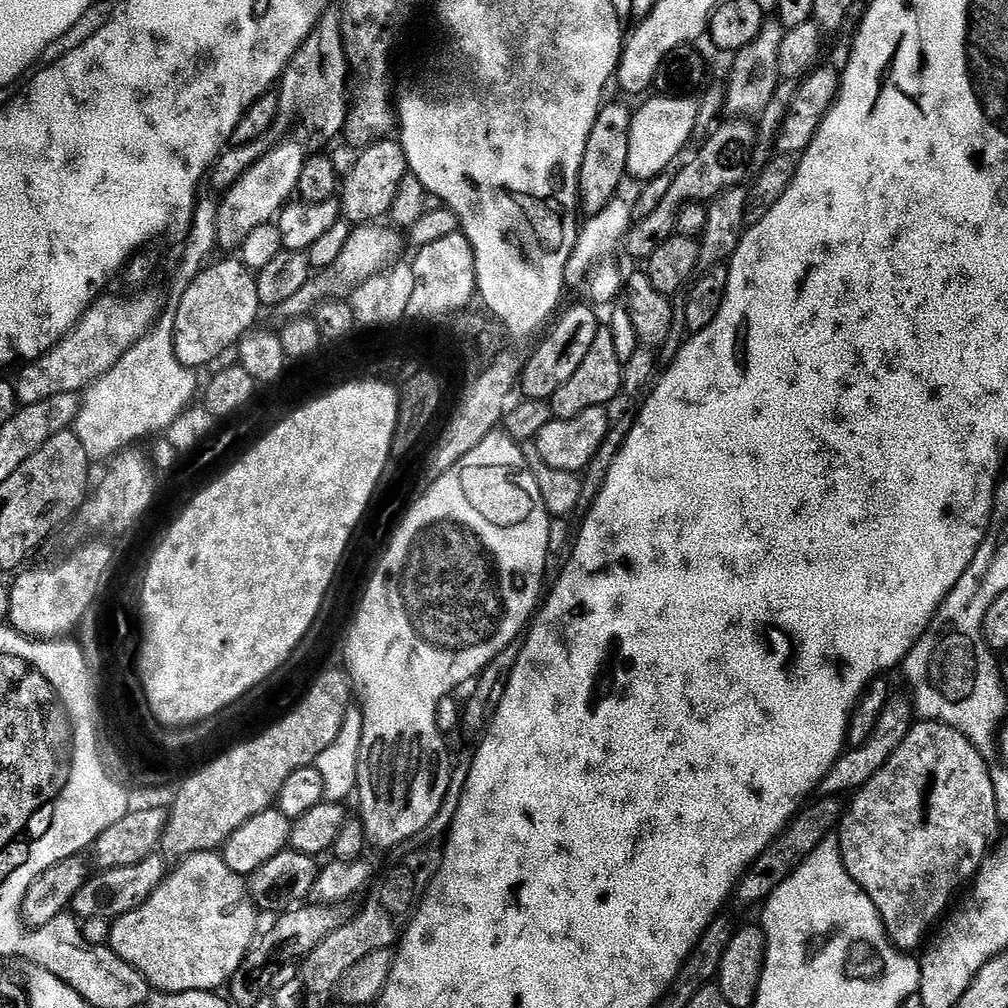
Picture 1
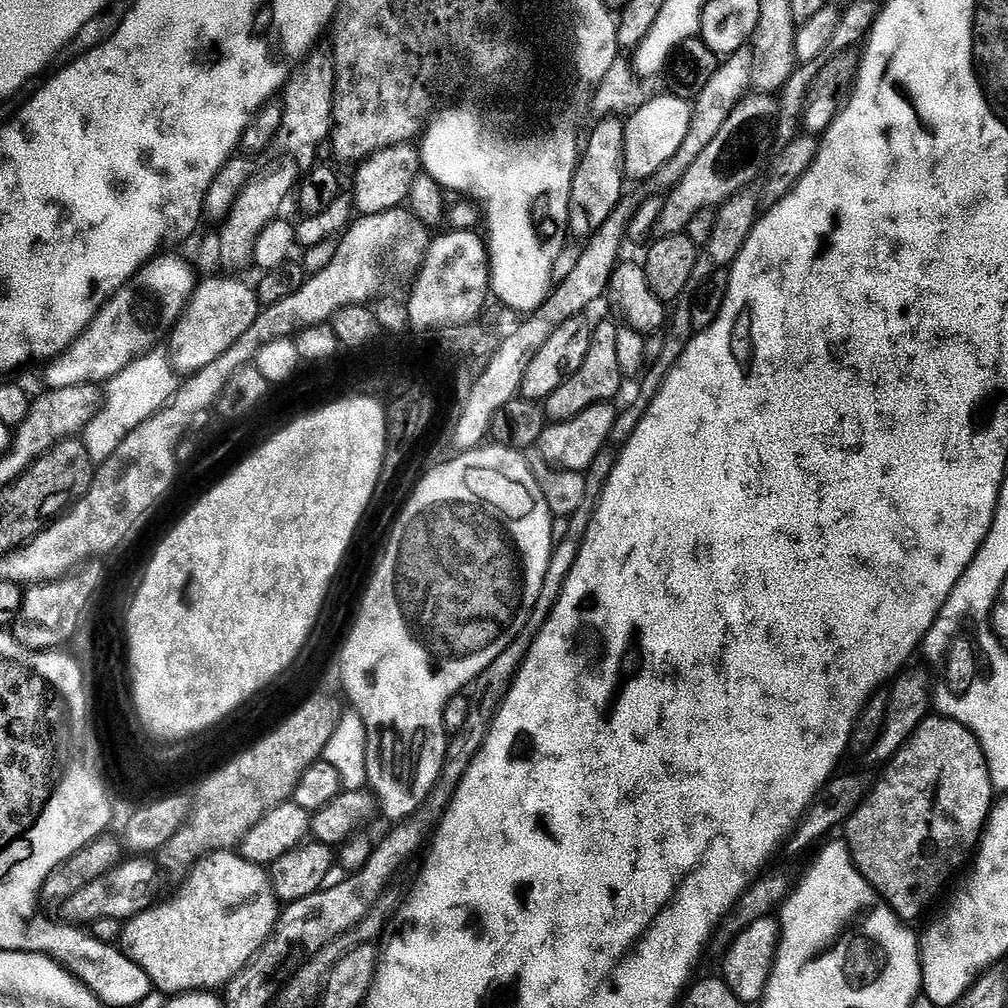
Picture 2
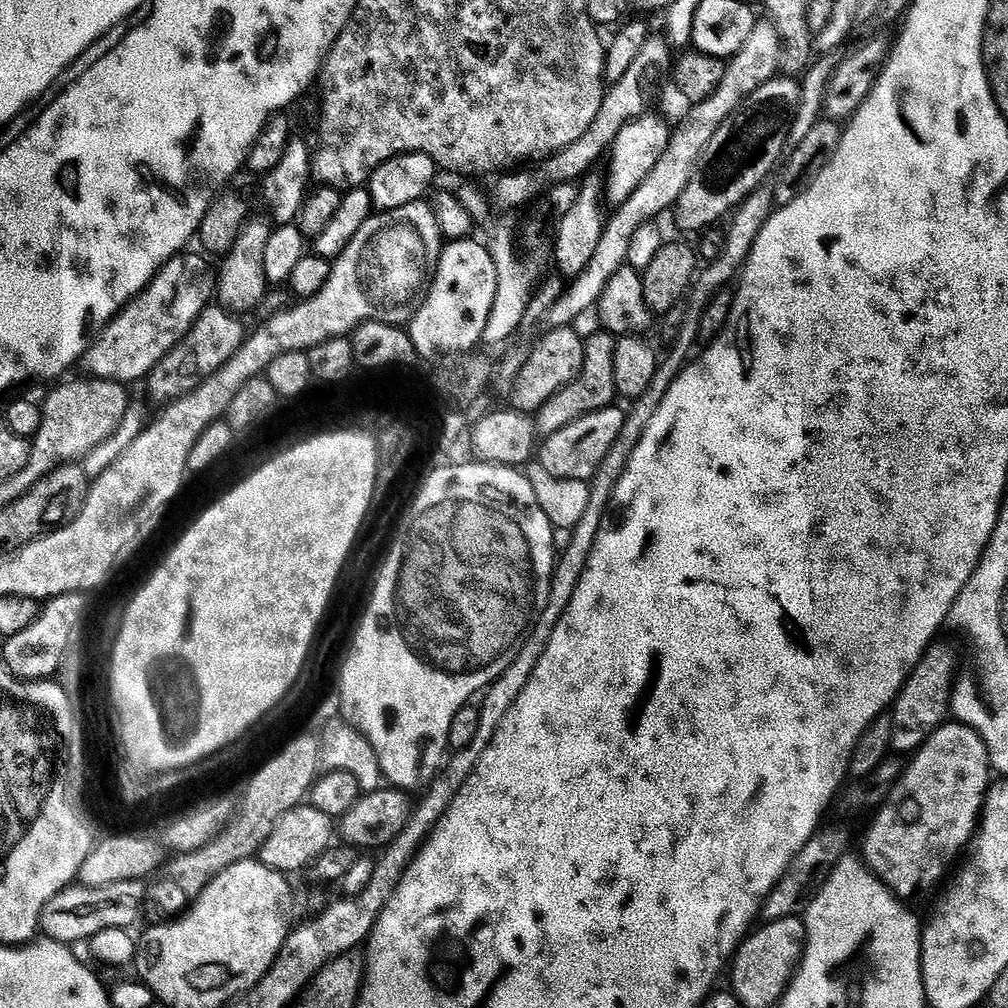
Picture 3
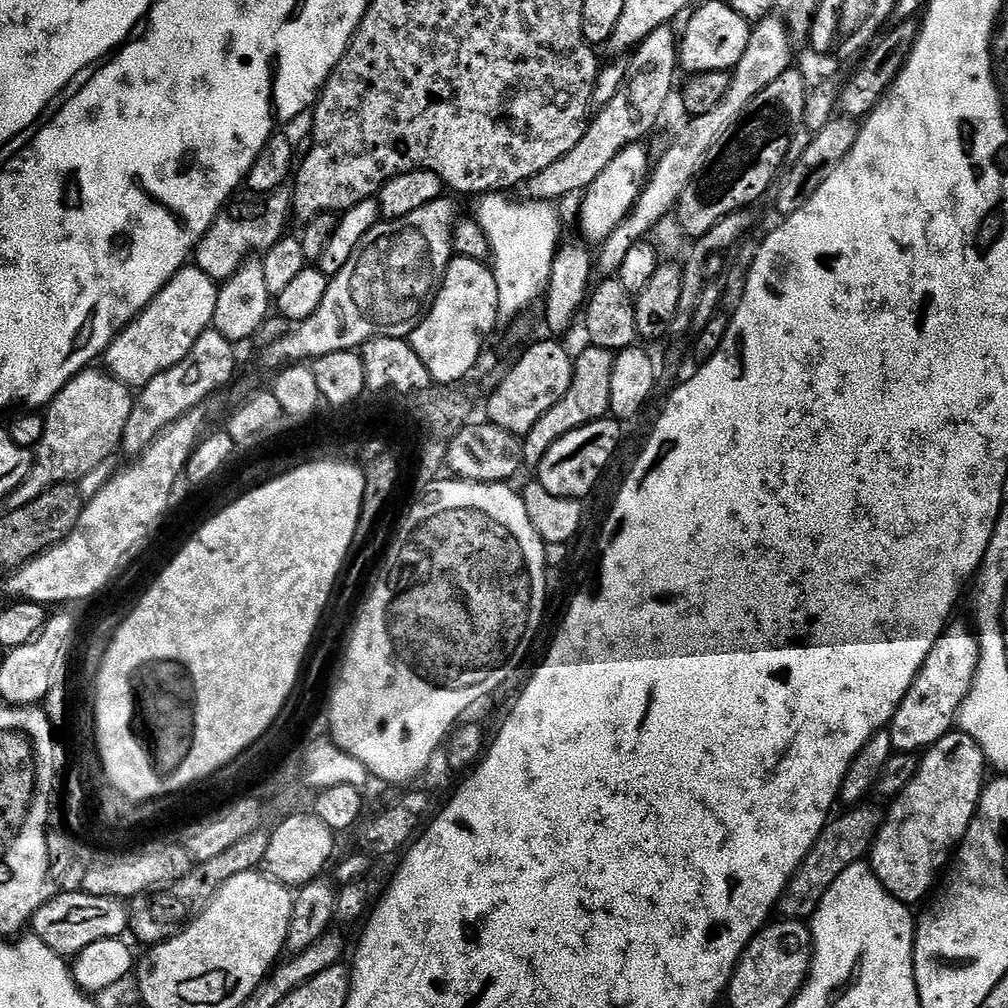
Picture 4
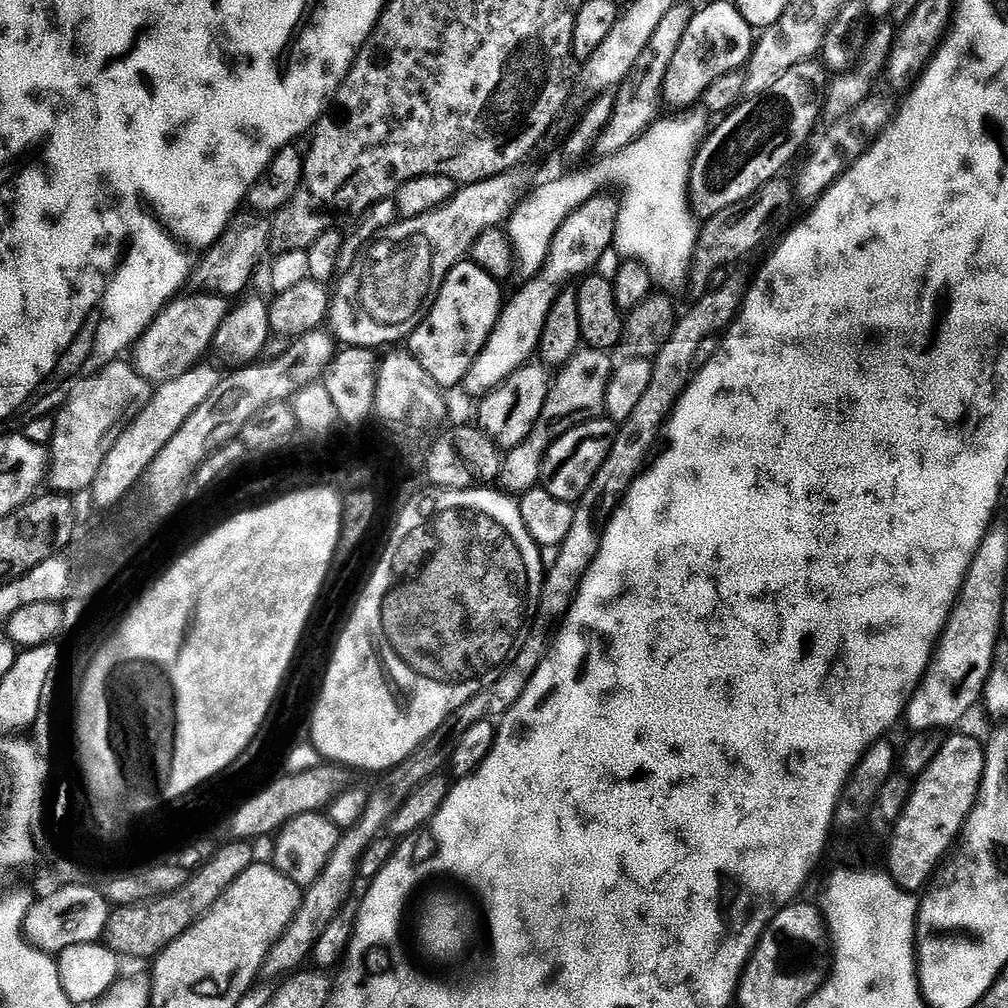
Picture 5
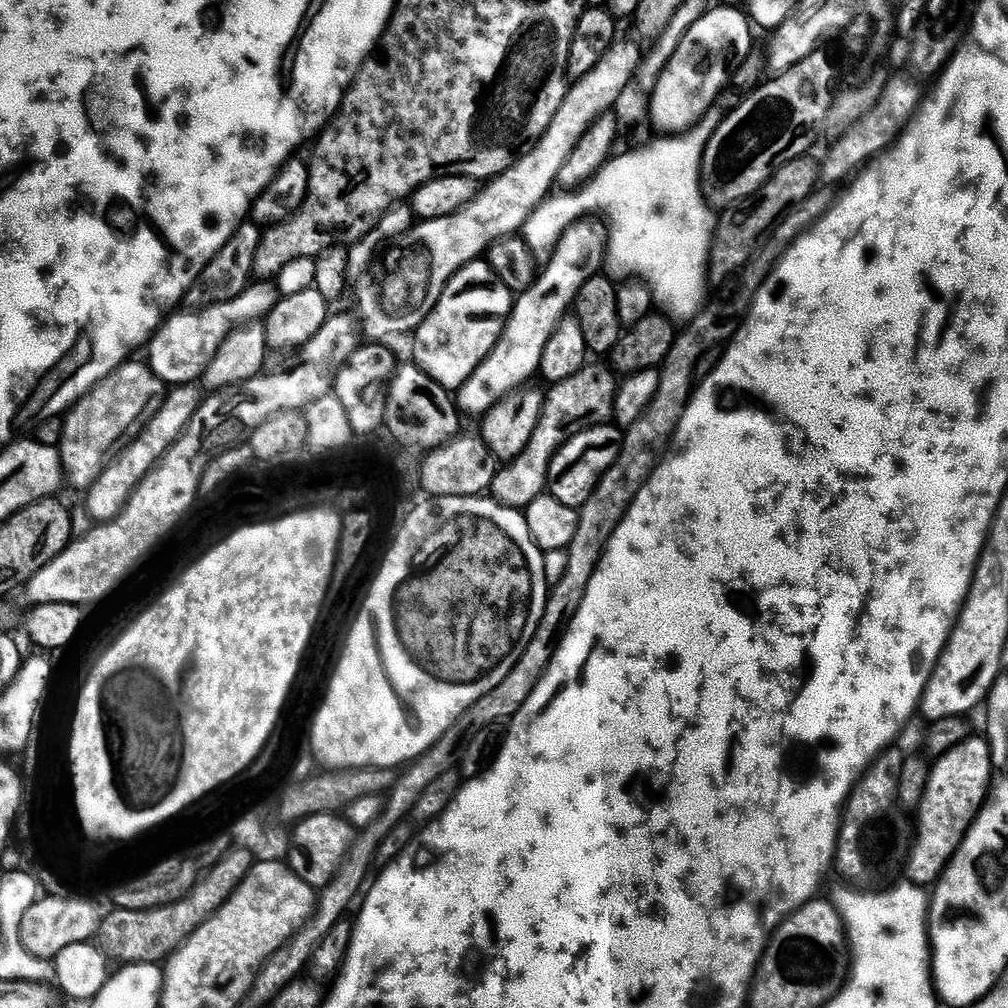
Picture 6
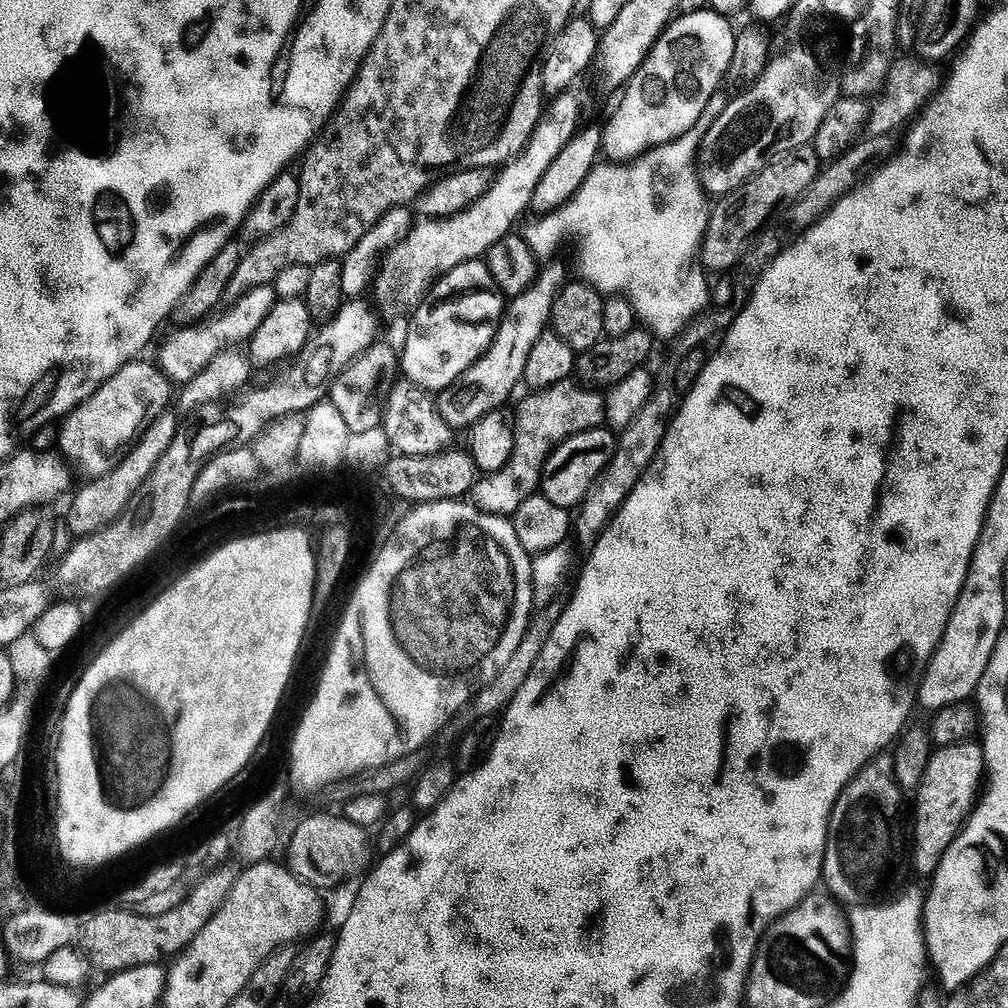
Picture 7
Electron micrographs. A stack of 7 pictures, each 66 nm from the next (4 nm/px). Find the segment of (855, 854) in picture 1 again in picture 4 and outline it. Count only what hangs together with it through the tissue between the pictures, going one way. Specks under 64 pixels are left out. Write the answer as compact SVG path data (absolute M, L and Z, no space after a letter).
M953 730L923 753L920 768L912 781L891 801L892 809L887 809L884 824L872 844L870 864L892 895L905 904L915 905L915 900L920 900L928 891L933 891L932 883L936 880L936 871L949 863L954 849L968 833L972 819L976 817L980 793L986 787L984 768L986 769L984 747L969 732Z

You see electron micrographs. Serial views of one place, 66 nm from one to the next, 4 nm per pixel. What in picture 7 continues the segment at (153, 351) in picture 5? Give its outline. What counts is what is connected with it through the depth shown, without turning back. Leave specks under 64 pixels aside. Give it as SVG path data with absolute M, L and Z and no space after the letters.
M272 286L254 288L239 298L241 300L229 312L221 311L199 323L175 329L177 332L161 346L160 360L158 359L158 367L168 375L169 380L184 386L196 375L202 374L223 350L241 345L242 340L244 342L251 341L278 303L278 295L275 287Z

